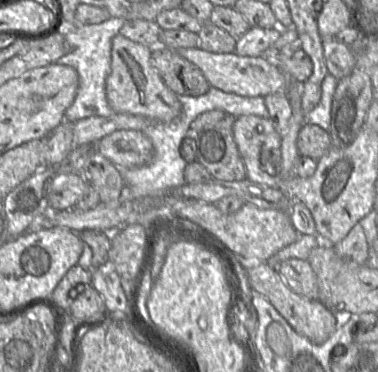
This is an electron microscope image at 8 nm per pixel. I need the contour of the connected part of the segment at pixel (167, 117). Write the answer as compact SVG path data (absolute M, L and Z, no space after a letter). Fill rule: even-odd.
M117 34L112 39L111 67L105 84L106 98L115 112L169 123L180 117L182 105L152 65L151 54L152 50L149 47Z

